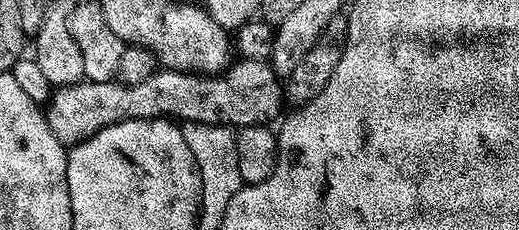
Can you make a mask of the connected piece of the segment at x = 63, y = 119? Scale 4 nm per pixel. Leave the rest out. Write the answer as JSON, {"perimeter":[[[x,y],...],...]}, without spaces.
{"perimeter":[[[242,58],[239,63],[230,64],[221,73],[200,73],[159,69],[145,81],[124,83],[114,79],[109,82],[89,82],[83,80],[73,86],[58,88],[48,102],[45,114],[54,136],[66,147],[72,147],[95,135],[101,128],[125,120],[170,118],[183,123],[229,126],[233,129],[251,127],[253,124],[266,124],[275,118],[283,104],[283,91],[277,85],[278,78],[268,62]]]}

